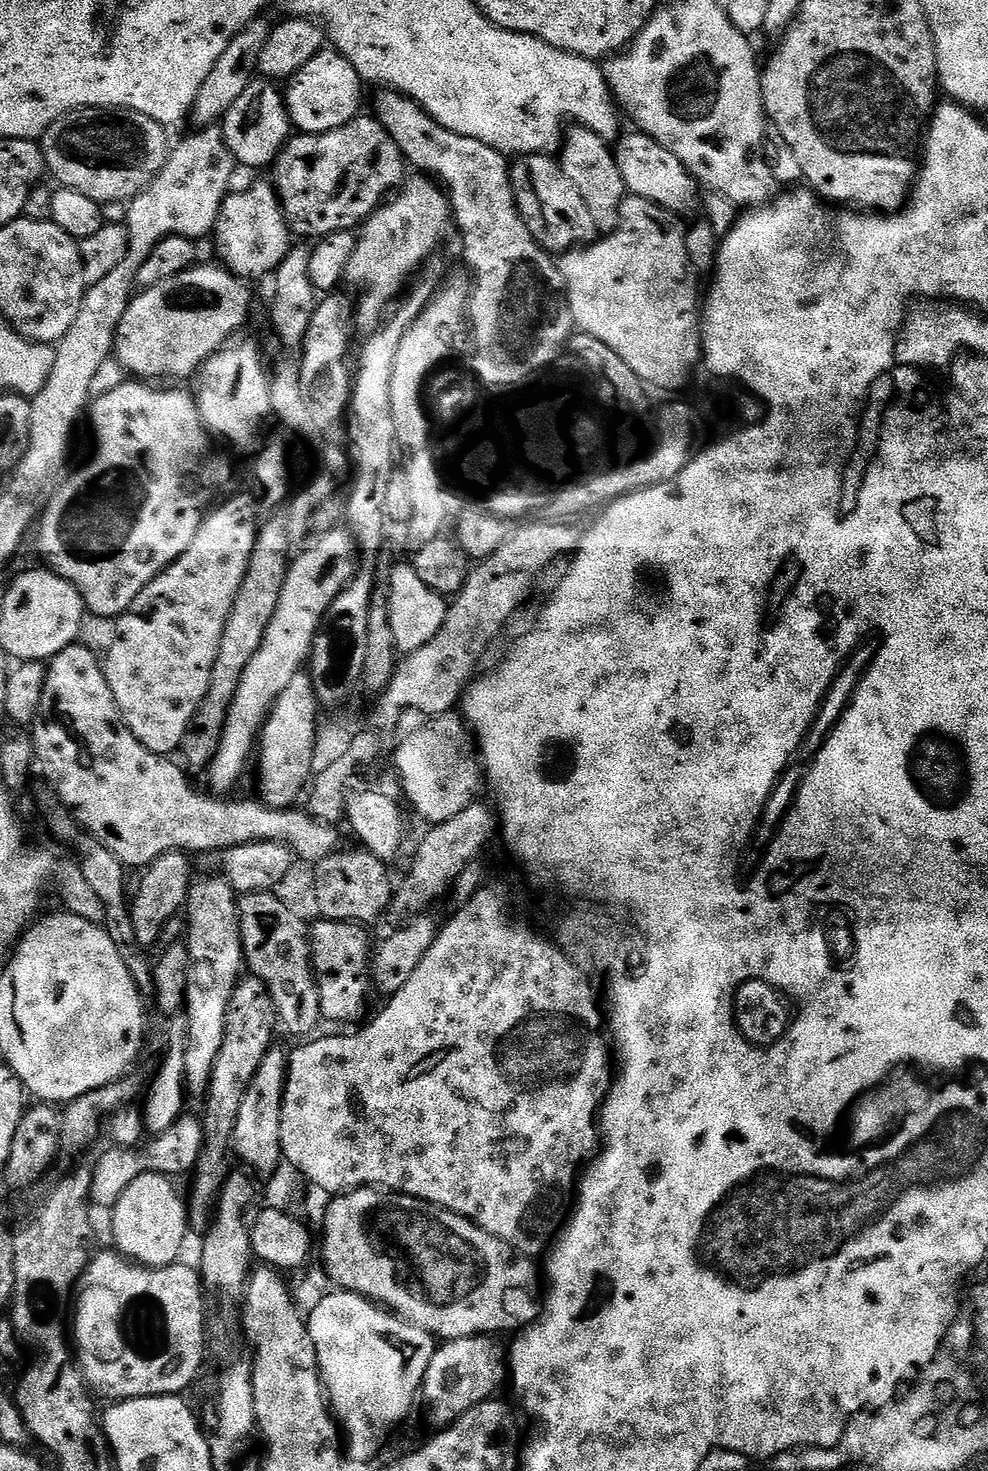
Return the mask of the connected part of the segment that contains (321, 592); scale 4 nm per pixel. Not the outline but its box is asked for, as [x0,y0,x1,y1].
[206,527,358,794]

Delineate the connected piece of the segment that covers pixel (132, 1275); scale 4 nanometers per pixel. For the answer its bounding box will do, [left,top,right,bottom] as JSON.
[74,1250,206,1402]

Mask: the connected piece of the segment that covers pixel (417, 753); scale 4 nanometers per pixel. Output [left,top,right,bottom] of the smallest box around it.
[394,715,482,826]

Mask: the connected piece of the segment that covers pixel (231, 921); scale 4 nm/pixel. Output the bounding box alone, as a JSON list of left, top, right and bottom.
[184,875,246,1097]

